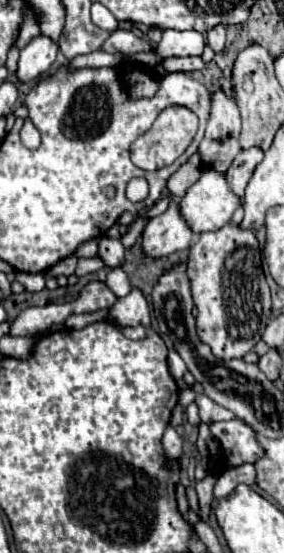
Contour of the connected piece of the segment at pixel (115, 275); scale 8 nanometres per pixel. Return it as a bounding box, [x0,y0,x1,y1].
[105,267,131,297]

